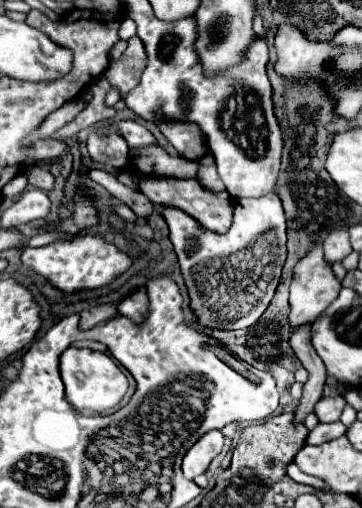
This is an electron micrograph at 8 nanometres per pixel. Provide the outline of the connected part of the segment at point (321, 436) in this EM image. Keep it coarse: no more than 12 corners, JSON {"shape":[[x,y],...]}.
{"shape":[[342,422],[318,424],[306,444],[324,444],[346,434]]}

